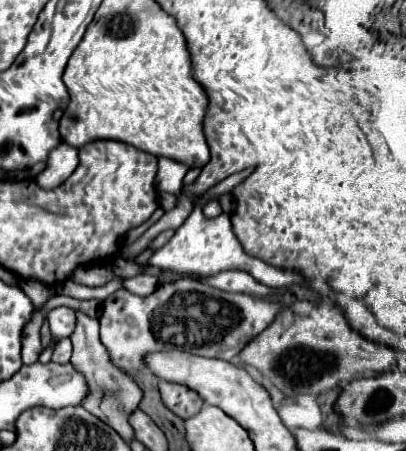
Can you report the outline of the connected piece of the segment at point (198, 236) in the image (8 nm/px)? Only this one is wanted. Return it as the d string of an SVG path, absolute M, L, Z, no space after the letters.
M246 169L241 173L229 176L227 179L217 183L207 193L199 195L195 199L195 207L191 211L191 215L185 219L185 223L175 231L175 235L171 237L169 243L165 243L165 247L157 249L151 259L149 265L153 267L163 267L169 271L177 271L177 273L197 273L197 275L217 275L221 271L245 271L249 273L253 279L257 279L259 283L267 285L267 287L289 287L295 283L301 283L301 277L293 271L283 271L277 267L271 267L267 263L263 263L261 259L255 259L251 255L247 255L239 243L239 239L235 237L233 229L231 229L231 221L229 215L219 215L215 219L205 219L203 215L203 205L207 205L211 199L220 197L223 194L230 193L239 183L246 179L253 169Z

